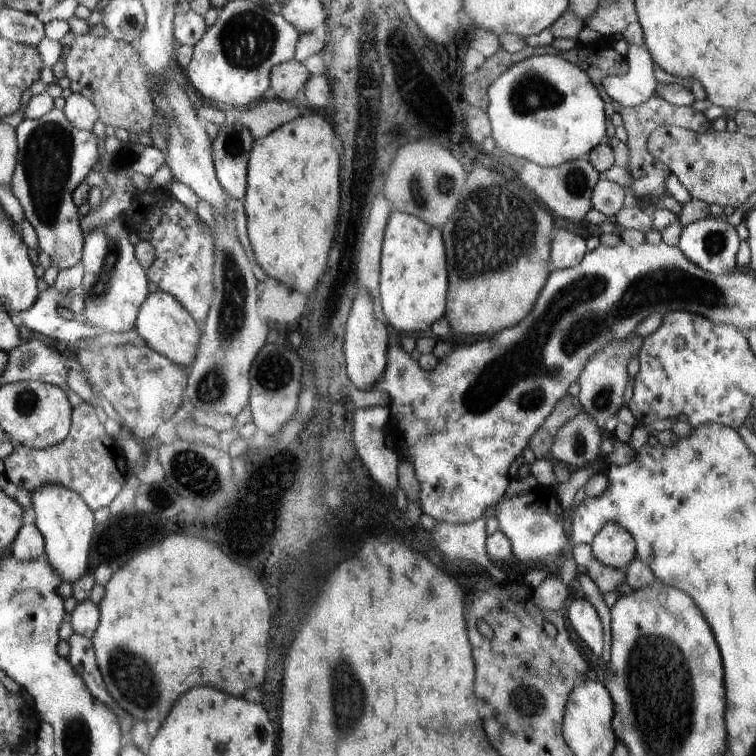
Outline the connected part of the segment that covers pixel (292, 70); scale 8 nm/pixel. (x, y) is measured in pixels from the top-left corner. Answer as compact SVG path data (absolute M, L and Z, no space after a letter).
M294 58L271 68L270 84L278 99L298 104L301 88L310 75L304 63Z

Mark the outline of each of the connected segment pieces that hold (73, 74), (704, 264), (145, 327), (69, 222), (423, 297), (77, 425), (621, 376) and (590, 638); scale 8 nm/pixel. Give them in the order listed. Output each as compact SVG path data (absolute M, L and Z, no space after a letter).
M91 33L76 35L75 42L66 52L66 76L72 93L89 98L96 107L99 121L115 129L124 128L132 137L148 132L155 117L155 106L147 86L147 76L139 54L131 43L112 36L97 37Z
M708 216L682 227L678 248L686 258L696 266L713 275L724 275L737 269L737 252L741 240L736 227L727 223L722 217Z
M160 289L154 293L150 292L139 308L135 328L148 347L176 366L186 369L194 362L197 344L201 339L200 327L193 316L172 295Z
M52 109L39 119L24 118L15 124L17 157L10 190L20 202L25 218L37 234L40 253L49 256L51 265L69 269L81 262L84 233L80 228L82 216L72 200L74 189L98 165L101 144L92 131L76 128L64 113Z
M404 211L389 214L380 259L381 317L398 332L424 332L444 316L448 277L440 229Z
M81 403L71 412L71 429L62 442L54 446L35 449L14 442L14 450L3 460L4 472L9 482L26 492L46 483L65 486L78 493L94 512L109 507L122 490L127 475L127 462L120 448L107 441L106 429L96 416L94 406Z
M635 335L633 339L613 341L604 350L597 352L581 372L577 383L580 387L578 400L587 415L590 415L600 425L604 426L610 416L617 416L618 411L627 403L632 379L627 373L630 356L638 354L643 343L643 337Z
M585 598L575 599L568 606L568 622L592 654L602 654L602 623L596 609Z

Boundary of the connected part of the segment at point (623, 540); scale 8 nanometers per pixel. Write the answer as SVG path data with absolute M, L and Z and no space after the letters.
M605 524L590 543L593 558L607 567L624 572L637 556L634 539L621 526Z

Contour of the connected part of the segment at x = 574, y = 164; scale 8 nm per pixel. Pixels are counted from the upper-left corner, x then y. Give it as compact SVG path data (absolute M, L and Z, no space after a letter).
M578 158L552 168L542 168L528 161L520 172L519 182L530 188L530 192L534 192L534 196L544 202L554 216L562 216L572 222L584 222L586 213L593 208L591 194L600 178L601 174L590 164L590 161L586 158Z

